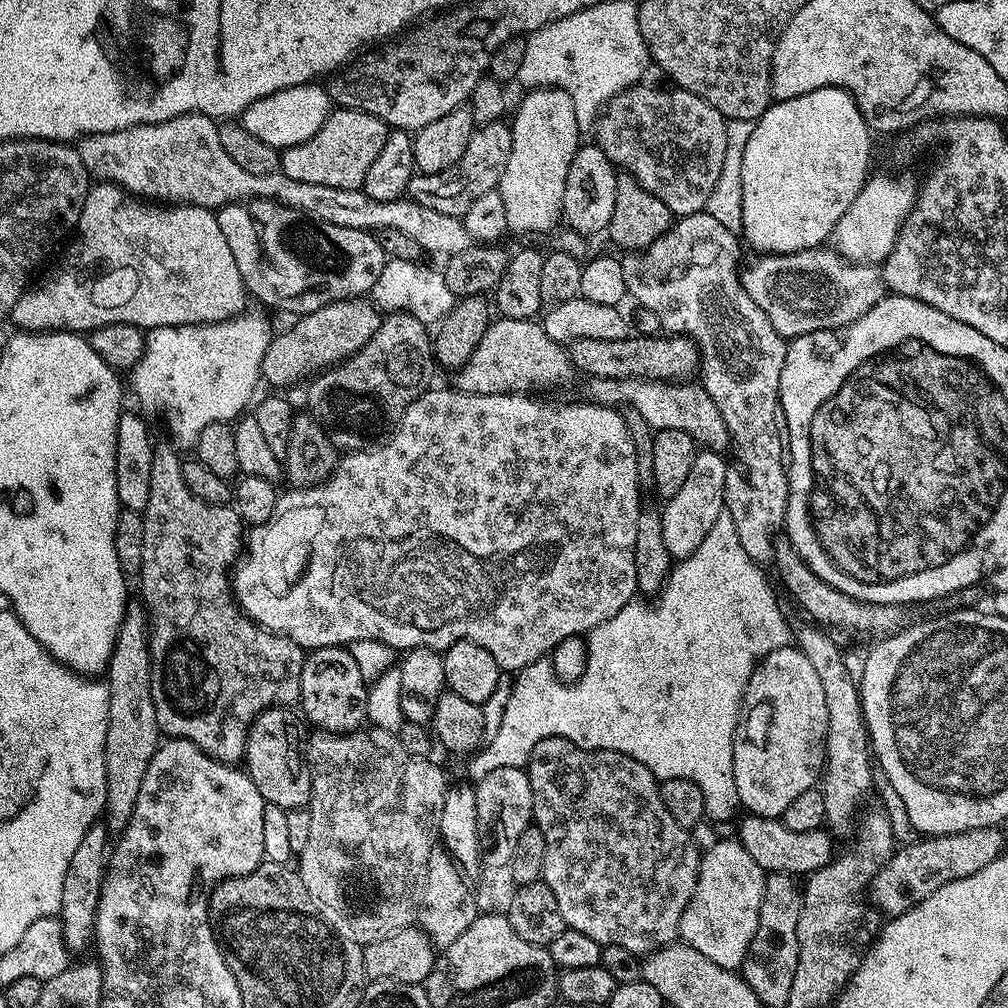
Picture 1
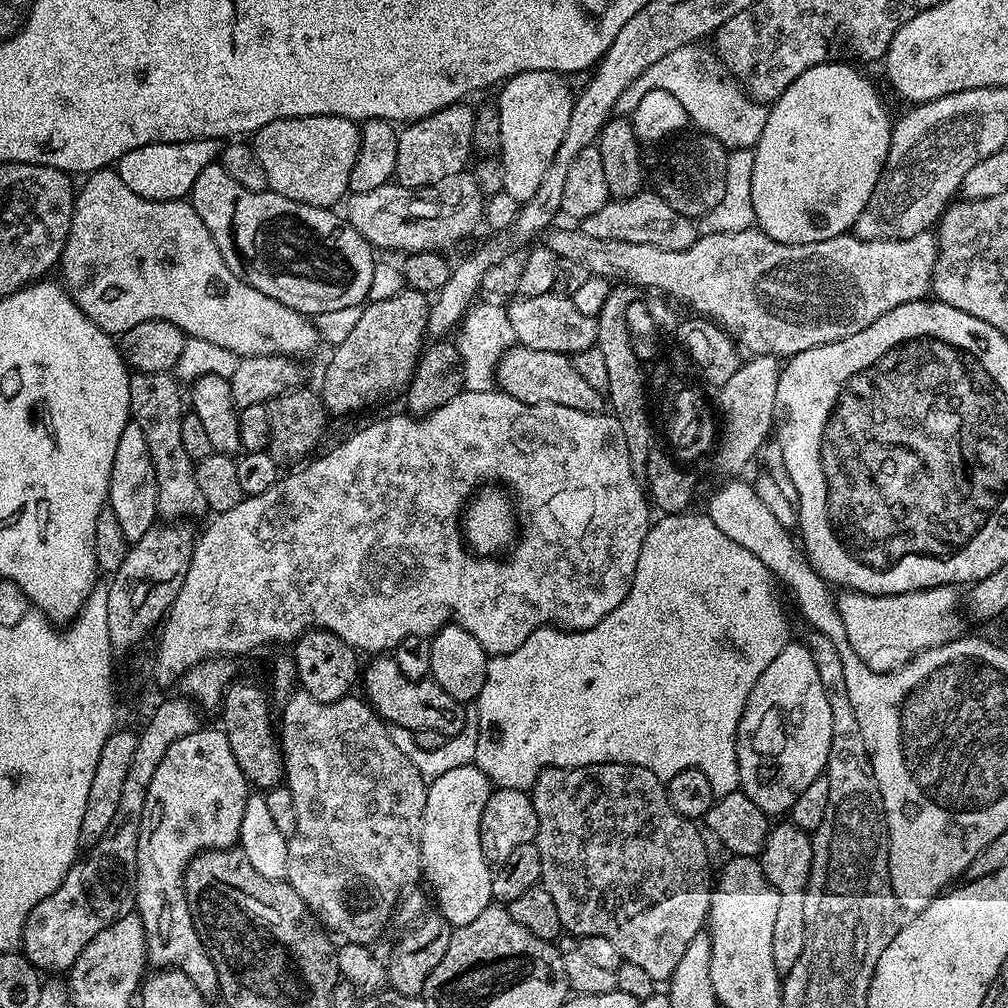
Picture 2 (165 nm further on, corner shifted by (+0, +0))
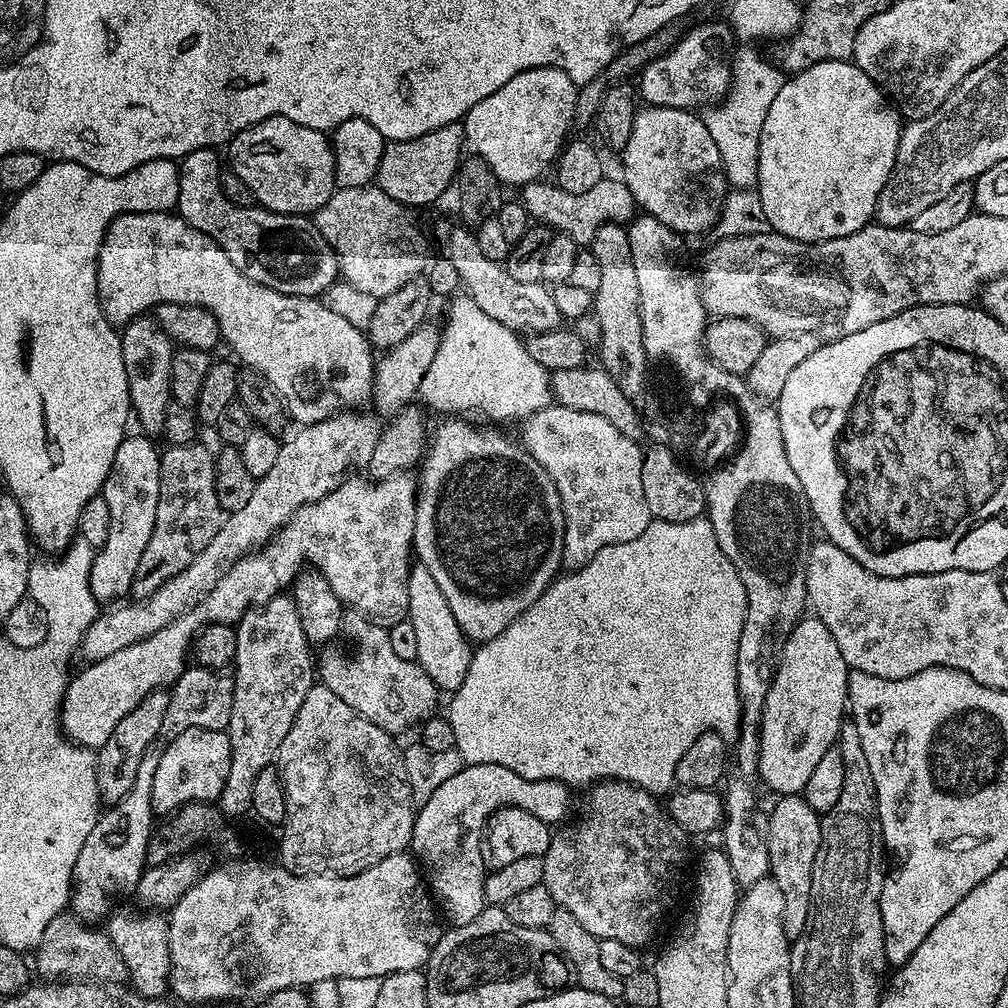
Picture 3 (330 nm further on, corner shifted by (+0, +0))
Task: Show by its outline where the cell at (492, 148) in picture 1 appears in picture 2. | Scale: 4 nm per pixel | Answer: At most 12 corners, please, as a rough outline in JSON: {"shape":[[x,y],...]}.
{"shape":[[471,171],[349,195],[373,249],[435,252],[481,227]]}

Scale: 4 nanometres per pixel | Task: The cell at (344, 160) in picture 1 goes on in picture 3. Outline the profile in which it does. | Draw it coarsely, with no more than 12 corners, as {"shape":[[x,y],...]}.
{"shape":[[271,116],[227,145],[259,207],[308,216],[336,193],[325,133]]}

